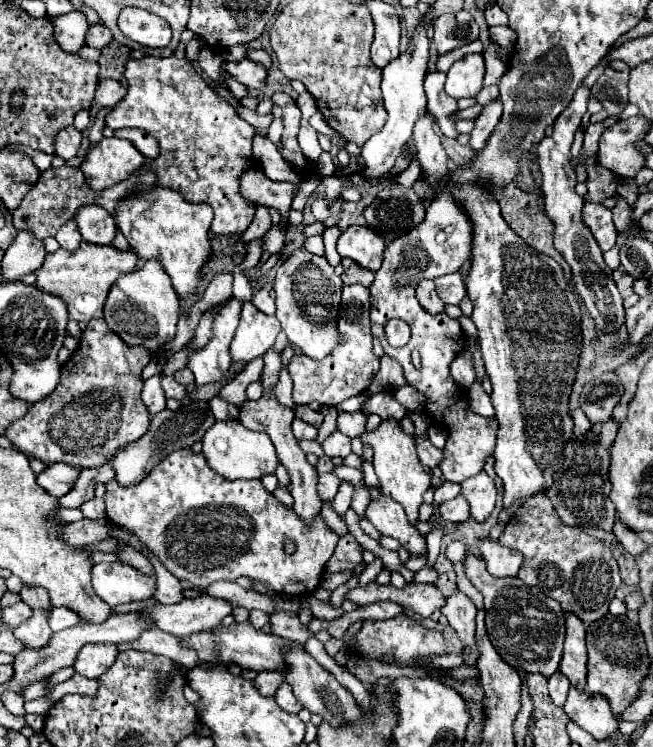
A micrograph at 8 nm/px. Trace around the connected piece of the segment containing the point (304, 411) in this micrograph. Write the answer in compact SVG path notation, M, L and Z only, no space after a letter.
M295 406L295 416L305 420L305 422L309 422L309 424L313 424L315 428L319 428L321 422L323 422L323 414L313 410L313 408L309 408L309 406Z

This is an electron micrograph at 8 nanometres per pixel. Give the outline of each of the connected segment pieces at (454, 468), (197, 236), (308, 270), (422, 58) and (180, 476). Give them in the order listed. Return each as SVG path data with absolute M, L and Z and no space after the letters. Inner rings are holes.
M443 188L443 192L439 192L437 200L427 206L427 216L425 216L423 224L415 226L411 232L407 232L399 240L389 242L389 246L385 248L383 266L375 272L375 280L371 284L371 332L373 332L373 336L377 336L381 340L381 346L385 350L385 354L391 356L391 358L395 358L403 366L403 372L405 372L405 378L407 378L409 386L413 386L415 390L419 390L419 392L425 394L425 398L427 398L427 402L425 402L425 414L431 418L431 422L435 422L435 424L439 424L439 426L443 426L443 428L449 430L447 432L447 444L443 448L445 456L439 462L439 468L443 472L443 478L451 480L451 482L463 482L469 476L475 476L475 474L479 474L483 470L485 460L493 454L493 448L495 448L497 420L495 418L477 416L473 410L469 410L467 396L461 396L461 386L451 378L449 366L455 360L455 356L461 352L461 324L459 324L459 320L445 318L443 314L439 314L439 316L427 314L421 308L421 304L417 304L415 288L417 288L419 280L423 280L423 278L437 278L437 276L461 270L461 266L469 260L469 256L471 256L471 222L465 216L465 212L459 208L459 204L453 200L451 192L447 188ZM391 318L401 318L401 320L405 320L409 324L409 328L411 328L411 342L409 342L409 346L391 348L387 344L385 334L383 334L383 326ZM413 352L419 354L421 368L415 368L413 358L411 358Z
M151 186L141 192L133 192L127 200L119 202L115 210L115 222L123 236L127 238L131 250L143 260L159 260L169 274L173 288L179 296L189 298L197 290L201 280L199 270L211 256L209 246L209 226L213 212L207 204L185 202L179 192L171 188Z
M305 248L297 250L293 256L279 266L275 276L275 304L277 320L281 322L283 332L289 342L299 348L305 356L313 360L323 360L339 344L335 320L339 320L341 304L341 278L335 276L333 266L327 264L323 256L315 256Z
M429 8L419 20L421 28L417 28L413 32L413 38L409 42L407 52L401 54L397 60L391 60L383 68L381 90L383 90L383 106L389 114L389 120L383 126L383 130L379 134L375 134L373 138L369 138L361 150L361 154L365 158L363 176L383 176L393 168L395 158L401 154L403 146L411 140L411 130L413 130L415 120L419 120L421 116L429 115L437 121L435 116L427 113L427 108L425 108L427 98L425 98L425 90L423 90L423 76L427 74L427 62L429 62L429 38L423 28L427 24L431 24L433 20L435 20L435 14L433 14L433 8Z
M185 448L185 450L175 450L171 452L163 462L159 462L139 484L133 484L133 486L119 486L115 480L109 480L107 484L107 492L105 492L105 506L107 506L107 518L117 524L117 526L125 526L127 530L133 530L133 534L137 534L141 538L141 542L157 556L161 558L163 566L179 580L189 580L193 582L195 586L209 586L217 580L227 580L227 582L235 582L239 576L247 576L251 580L261 580L265 582L267 586L271 586L277 594L287 594L289 596L289 584L293 584L297 590L301 592L313 592L321 580L321 574L323 574L323 568L327 564L327 560L331 558L333 550L335 550L335 544L337 544L337 536L327 528L327 524L323 522L323 518L319 516L311 526L307 526L291 508L283 506L271 492L267 492L261 484L261 480L223 480L223 476L217 476L217 472L211 472L211 468L207 468L207 460L203 460L203 454L195 454L191 448ZM291 540L295 544L295 552L293 554L287 554L285 552L285 542Z

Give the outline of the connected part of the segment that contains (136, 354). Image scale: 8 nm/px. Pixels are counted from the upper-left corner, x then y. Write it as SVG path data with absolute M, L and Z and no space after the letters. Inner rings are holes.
M91 320L81 332L79 348L63 364L61 382L55 392L33 404L25 418L7 428L5 436L17 450L45 464L67 462L79 468L93 468L109 462L119 448L139 440L151 422L141 402L141 370L149 364L151 356L145 348L123 344L103 320Z

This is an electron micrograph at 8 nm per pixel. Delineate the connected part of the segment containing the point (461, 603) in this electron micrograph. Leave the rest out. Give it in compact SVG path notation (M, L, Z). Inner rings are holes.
M455 590L455 594L447 598L447 604L441 608L441 612L447 616L449 626L461 638L463 664L465 666L477 666L479 650L475 644L475 614L477 614L475 604L465 594Z

